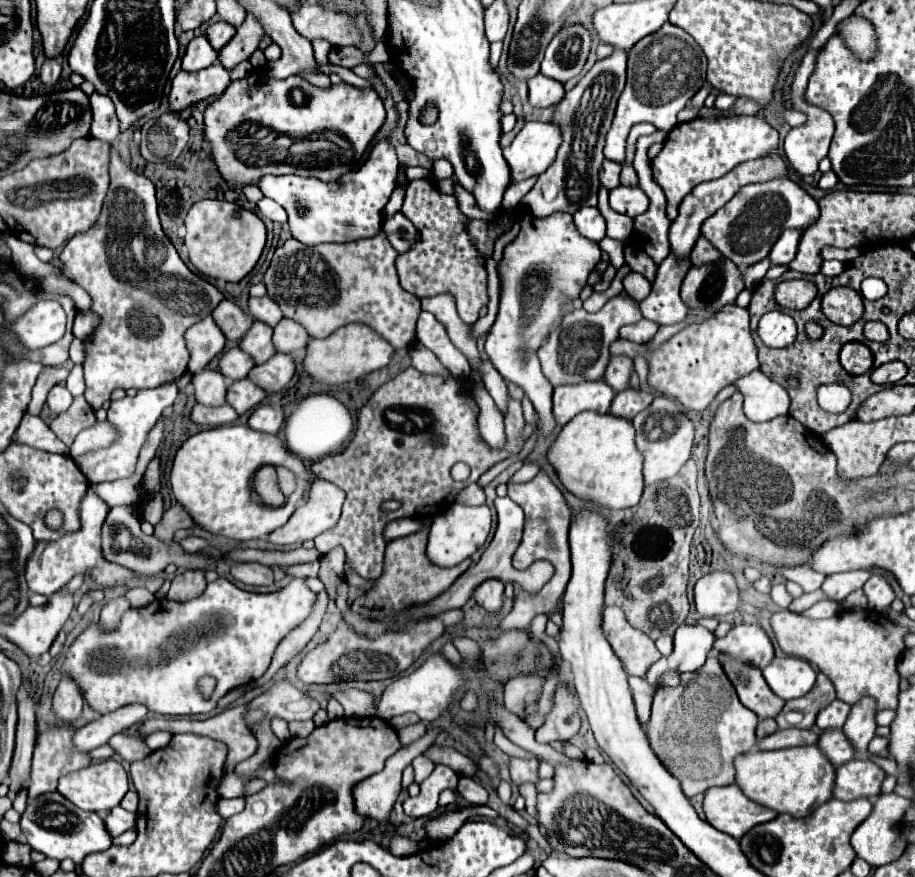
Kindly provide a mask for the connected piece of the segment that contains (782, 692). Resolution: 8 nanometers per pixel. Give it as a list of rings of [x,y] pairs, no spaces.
[[[785,656],[785,658],[775,658],[763,670],[763,678],[779,698],[793,700],[805,696],[813,688],[817,672],[811,668],[809,662]]]

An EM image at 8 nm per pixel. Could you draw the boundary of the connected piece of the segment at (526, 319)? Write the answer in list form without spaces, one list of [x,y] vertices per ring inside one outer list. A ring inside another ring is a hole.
[[[517,208],[517,218],[521,230],[515,240],[505,246],[503,258],[497,266],[501,278],[501,300],[495,324],[485,340],[485,352],[499,374],[505,380],[515,382],[533,402],[541,420],[541,430],[549,436],[555,428],[551,414],[553,386],[549,386],[541,372],[537,350],[549,336],[551,328],[561,322],[569,300],[579,296],[573,292],[579,292],[587,284],[589,274],[601,260],[601,250],[597,242],[573,230],[577,226],[573,216],[567,212],[553,212],[545,218],[537,218],[529,210]]]

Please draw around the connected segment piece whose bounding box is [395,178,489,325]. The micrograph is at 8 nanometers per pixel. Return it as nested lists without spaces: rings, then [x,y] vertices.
[[[411,180],[407,184],[401,214],[411,220],[419,232],[419,240],[411,250],[399,254],[395,260],[401,286],[419,298],[449,292],[455,298],[461,319],[466,324],[474,324],[479,318],[479,310],[489,300],[485,258],[469,236],[469,218],[459,210],[457,198],[439,192],[437,184],[431,180]]]

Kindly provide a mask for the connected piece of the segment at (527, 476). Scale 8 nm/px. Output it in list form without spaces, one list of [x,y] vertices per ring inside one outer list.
[[[525,464],[525,466],[521,466],[521,470],[517,470],[511,478],[509,478],[509,482],[529,482],[535,474],[539,472],[539,466],[537,464]]]

